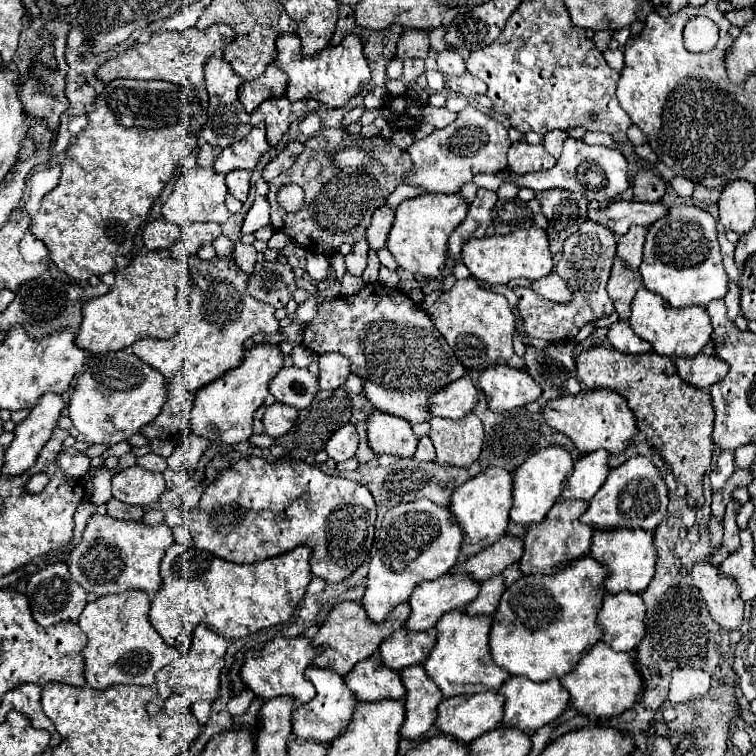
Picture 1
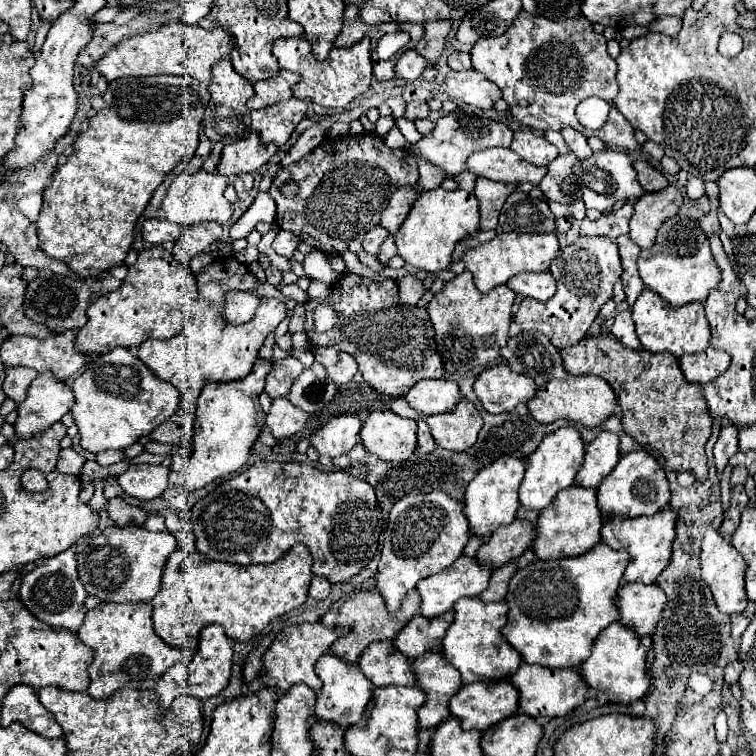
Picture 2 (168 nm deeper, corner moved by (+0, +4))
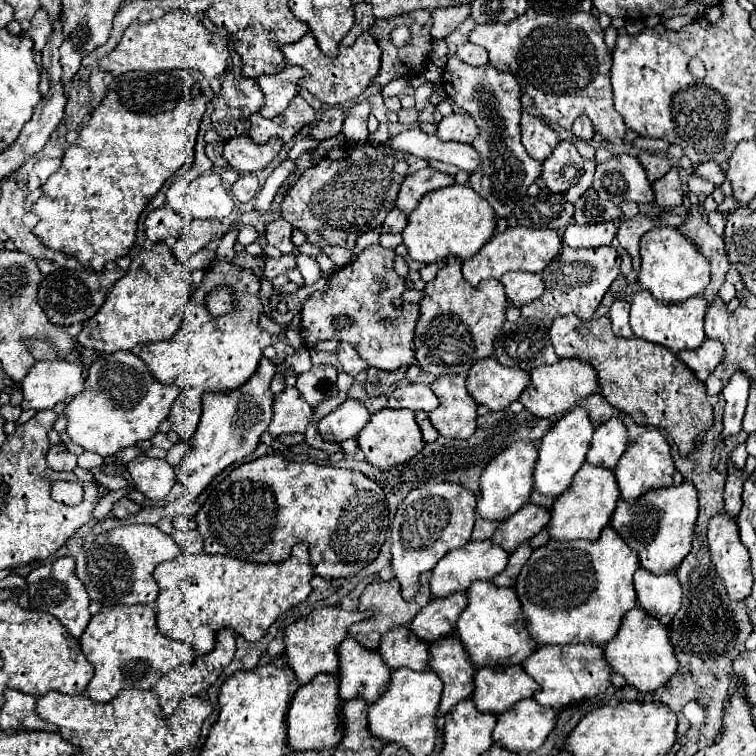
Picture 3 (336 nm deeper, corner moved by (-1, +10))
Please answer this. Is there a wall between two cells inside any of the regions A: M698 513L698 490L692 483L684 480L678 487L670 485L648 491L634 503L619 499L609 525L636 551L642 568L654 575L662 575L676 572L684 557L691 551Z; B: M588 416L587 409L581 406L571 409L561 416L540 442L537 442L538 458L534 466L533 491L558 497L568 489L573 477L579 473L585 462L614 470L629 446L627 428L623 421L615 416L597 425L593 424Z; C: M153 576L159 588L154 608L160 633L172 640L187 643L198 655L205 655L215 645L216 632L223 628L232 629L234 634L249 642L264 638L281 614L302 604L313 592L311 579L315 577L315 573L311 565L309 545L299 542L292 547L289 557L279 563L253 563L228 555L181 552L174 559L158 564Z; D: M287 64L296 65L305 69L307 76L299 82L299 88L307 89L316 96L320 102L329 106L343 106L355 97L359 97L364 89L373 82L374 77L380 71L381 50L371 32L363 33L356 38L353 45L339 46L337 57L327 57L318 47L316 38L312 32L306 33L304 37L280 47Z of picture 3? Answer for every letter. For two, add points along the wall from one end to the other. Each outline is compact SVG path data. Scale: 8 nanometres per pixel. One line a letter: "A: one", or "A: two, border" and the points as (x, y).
A: one
B: two, border (596, 425), (586, 451), (586, 461)
C: one
D: one

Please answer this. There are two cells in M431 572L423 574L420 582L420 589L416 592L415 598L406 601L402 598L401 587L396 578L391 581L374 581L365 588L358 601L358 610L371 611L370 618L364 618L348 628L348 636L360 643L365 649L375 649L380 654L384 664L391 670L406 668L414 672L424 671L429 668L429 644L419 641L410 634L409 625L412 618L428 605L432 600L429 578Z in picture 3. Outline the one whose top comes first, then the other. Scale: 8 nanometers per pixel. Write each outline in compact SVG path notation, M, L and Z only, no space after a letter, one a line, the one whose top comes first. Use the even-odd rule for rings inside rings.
M426 572L423 574L420 582L420 589L416 592L415 598L406 601L402 598L401 587L396 578L391 581L374 581L370 583L365 588L365 591L360 595L358 601L358 610L360 611L371 611L373 614L370 618L364 618L360 622L354 623L350 628L348 628L348 636L352 637L354 641L360 643L365 649L375 649L377 650L378 644L380 643L380 638L384 633L396 629L396 627L409 626L412 618L428 605L429 601L432 600L429 578L431 572Z
M409 626L396 627L384 633L380 638L377 653L391 670L406 668L419 672L429 668L429 644L412 636Z

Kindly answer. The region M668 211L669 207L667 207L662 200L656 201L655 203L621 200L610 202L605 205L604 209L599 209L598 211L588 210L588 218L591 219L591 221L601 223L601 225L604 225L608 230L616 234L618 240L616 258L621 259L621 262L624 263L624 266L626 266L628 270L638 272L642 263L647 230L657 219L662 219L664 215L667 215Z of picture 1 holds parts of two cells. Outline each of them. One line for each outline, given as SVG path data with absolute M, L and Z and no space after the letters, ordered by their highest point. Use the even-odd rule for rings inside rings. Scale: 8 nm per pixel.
M621 200L610 202L598 211L588 210L588 218L601 223L620 237L626 235L633 226L649 228L657 219L667 215L668 211L669 207L662 200L655 203Z
M633 226L626 235L617 237L616 258L621 259L628 270L638 272L642 263L647 230L648 227Z

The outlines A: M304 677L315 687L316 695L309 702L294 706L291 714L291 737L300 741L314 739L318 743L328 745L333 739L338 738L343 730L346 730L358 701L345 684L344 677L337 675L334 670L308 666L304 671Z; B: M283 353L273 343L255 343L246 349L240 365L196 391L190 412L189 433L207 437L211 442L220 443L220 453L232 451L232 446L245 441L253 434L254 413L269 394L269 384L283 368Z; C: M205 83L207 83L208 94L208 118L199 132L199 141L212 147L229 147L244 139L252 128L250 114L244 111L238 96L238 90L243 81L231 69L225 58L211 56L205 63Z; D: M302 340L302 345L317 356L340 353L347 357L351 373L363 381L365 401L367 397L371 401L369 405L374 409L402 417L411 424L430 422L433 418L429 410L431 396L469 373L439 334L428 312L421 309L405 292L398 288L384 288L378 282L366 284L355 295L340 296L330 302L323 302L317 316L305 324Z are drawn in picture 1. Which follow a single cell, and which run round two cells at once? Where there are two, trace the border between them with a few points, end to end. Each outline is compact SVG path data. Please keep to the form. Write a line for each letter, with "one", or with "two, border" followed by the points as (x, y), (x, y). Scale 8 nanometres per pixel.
A: one
B: one
C: one
D: one

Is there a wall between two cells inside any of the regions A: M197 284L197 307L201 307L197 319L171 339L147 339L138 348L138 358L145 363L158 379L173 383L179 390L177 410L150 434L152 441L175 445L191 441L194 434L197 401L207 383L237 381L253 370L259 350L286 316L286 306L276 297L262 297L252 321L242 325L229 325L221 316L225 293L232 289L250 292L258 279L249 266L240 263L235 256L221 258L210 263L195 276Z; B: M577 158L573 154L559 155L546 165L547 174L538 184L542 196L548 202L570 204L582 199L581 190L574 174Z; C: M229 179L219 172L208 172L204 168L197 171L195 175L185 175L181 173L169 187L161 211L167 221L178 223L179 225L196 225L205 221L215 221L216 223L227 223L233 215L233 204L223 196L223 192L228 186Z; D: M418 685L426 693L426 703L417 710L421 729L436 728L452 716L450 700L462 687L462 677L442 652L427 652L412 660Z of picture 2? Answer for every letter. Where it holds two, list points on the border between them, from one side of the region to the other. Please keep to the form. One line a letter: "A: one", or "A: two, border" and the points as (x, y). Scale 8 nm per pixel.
A: one
B: one
C: one
D: one

